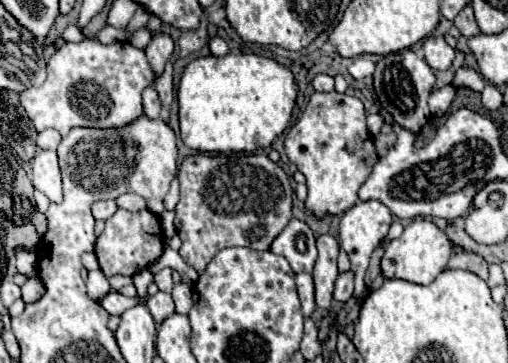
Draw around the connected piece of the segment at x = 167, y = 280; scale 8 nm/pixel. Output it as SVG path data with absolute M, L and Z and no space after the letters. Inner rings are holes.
M162 269L162 271L158 271L156 275L154 275L154 281L156 281L156 285L158 285L158 289L160 291L164 291L164 293L170 293L172 291L172 269Z

